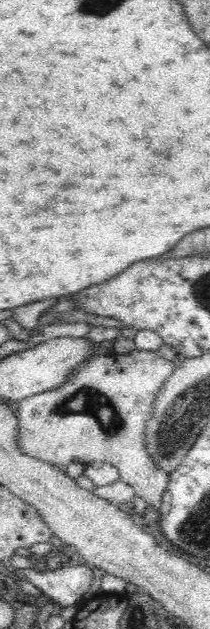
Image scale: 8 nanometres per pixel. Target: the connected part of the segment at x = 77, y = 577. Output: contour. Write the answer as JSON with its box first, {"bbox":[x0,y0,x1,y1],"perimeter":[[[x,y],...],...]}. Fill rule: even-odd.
{"bbox":[22,566,93,607],"perimeter":[[[67,566],[53,572],[35,572],[34,569],[22,571],[26,580],[41,588],[42,592],[53,598],[56,605],[62,607],[73,606],[91,588],[93,582],[92,566]]]}

